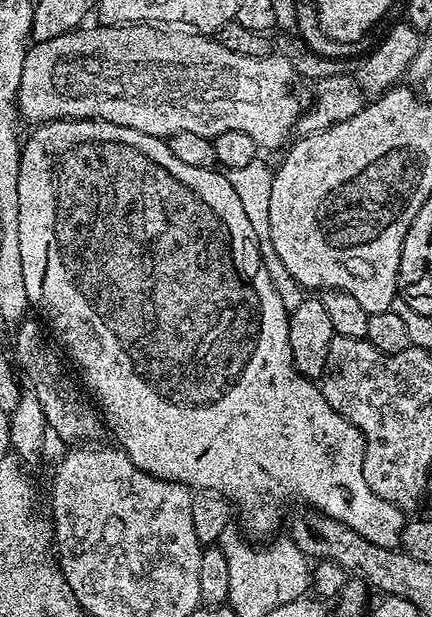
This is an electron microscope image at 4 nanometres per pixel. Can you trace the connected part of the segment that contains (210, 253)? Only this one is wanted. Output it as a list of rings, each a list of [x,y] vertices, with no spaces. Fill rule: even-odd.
[[[47,121],[39,124],[35,129],[38,130],[27,141],[25,138],[22,145],[20,179],[18,180],[18,194],[20,195],[20,260],[24,262],[24,283],[28,290],[28,299],[35,310],[39,309],[42,312],[43,318],[41,317],[41,320],[48,326],[53,340],[62,349],[63,347],[66,348],[66,351],[64,350],[65,356],[72,362],[73,368],[80,374],[81,384],[85,386],[90,397],[96,402],[105,428],[108,430],[109,435],[111,433],[115,437],[113,440],[116,442],[117,448],[124,450],[128,455],[128,459],[132,459],[132,463],[136,467],[140,467],[140,471],[144,471],[148,475],[159,477],[165,481],[175,481],[194,491],[208,489],[211,493],[217,493],[219,497],[225,497],[231,506],[236,507],[237,512],[238,509],[242,512],[243,522],[241,521],[241,524],[247,534],[255,533],[258,537],[267,536],[266,538],[269,538],[271,536],[269,533],[281,521],[283,524],[284,513],[282,517],[282,508],[289,501],[298,501],[294,503],[301,503],[303,506],[320,510],[324,515],[328,515],[332,519],[352,527],[352,531],[356,531],[364,539],[381,542],[385,538],[382,536],[390,529],[390,513],[392,514],[392,509],[384,499],[380,499],[380,495],[376,495],[368,487],[368,483],[364,483],[364,435],[356,427],[352,427],[352,423],[348,423],[348,419],[344,419],[336,411],[332,411],[332,407],[328,407],[328,399],[324,399],[321,388],[311,378],[301,377],[296,371],[296,367],[292,363],[292,347],[288,343],[290,314],[280,301],[280,297],[276,293],[276,287],[273,286],[272,279],[269,278],[268,271],[265,270],[256,232],[252,231],[252,226],[244,213],[244,204],[240,203],[240,198],[236,195],[236,191],[233,190],[227,174],[222,171],[205,169],[204,167],[192,167],[188,163],[183,163],[181,159],[176,159],[176,155],[172,155],[169,144],[163,138],[144,135],[132,127],[120,127],[111,121]]]

